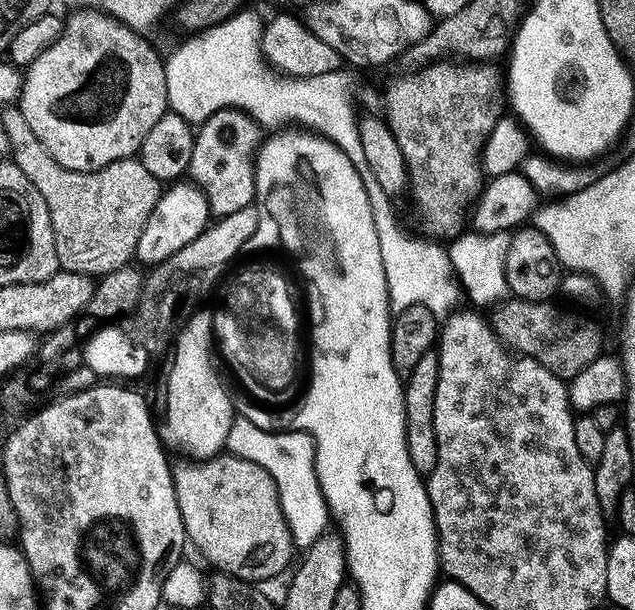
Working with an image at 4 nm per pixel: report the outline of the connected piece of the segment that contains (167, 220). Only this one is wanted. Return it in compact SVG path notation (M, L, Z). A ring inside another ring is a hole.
M186 180L175 181L167 185L156 200L156 208L152 208L152 216L148 216L148 224L144 224L144 232L140 232L140 240L136 240L134 258L143 267L162 266L174 253L179 252L180 248L184 248L186 244L204 233L211 222L212 215L208 208L208 200L202 189Z

